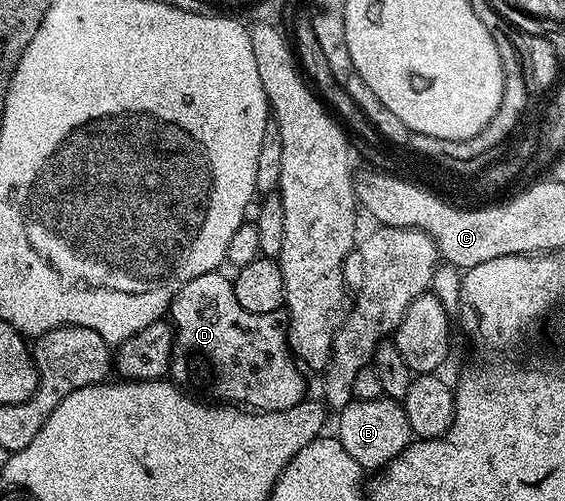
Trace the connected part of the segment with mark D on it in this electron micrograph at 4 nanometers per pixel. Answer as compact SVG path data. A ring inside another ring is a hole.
M209 271L179 289L168 312L172 324L172 335L176 340L176 351L182 354L182 371L199 387L210 390L215 400L229 401L234 405L245 405L255 412L290 411L307 398L307 376L300 370L288 342L288 327L278 320L277 314L248 313L240 309L236 301L234 284L218 271Z

